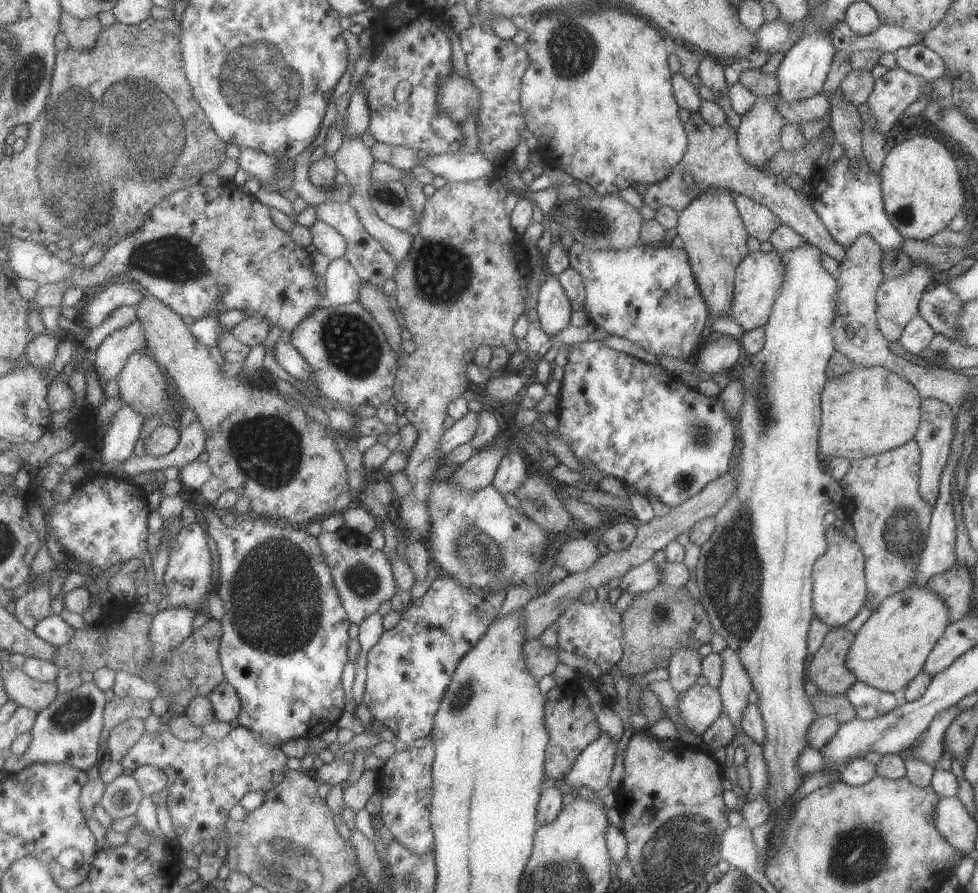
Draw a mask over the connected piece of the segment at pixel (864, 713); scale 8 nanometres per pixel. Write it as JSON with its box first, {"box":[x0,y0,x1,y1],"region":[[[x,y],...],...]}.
{"box":[844,679,905,720],"region":[[[858,679],[844,695],[854,706],[857,718],[862,720],[878,718],[905,702],[900,695],[882,692]]]}

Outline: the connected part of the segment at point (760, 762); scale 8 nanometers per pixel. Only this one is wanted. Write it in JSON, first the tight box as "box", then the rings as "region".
{"box":[732,729,768,801],"region":[[[742,729],[736,733],[732,744],[735,748],[744,748],[744,752],[746,752],[747,763],[745,765],[748,767],[752,782],[752,788],[750,788],[746,800],[753,801],[764,794],[768,788],[766,786],[768,784],[768,770],[766,770],[766,760],[762,754],[762,747],[748,738]]]}

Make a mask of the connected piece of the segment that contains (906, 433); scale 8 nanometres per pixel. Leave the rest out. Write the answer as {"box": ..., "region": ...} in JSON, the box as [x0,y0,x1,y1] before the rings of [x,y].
{"box":[818,366,921,461],"region":[[[856,366],[834,380],[827,380],[821,394],[821,414],[822,424],[820,424],[818,444],[823,459],[826,461],[833,457],[840,457],[849,461],[860,460],[885,453],[908,444],[910,440],[915,440],[914,436],[920,428],[921,398],[918,390],[895,372],[884,367]]]}

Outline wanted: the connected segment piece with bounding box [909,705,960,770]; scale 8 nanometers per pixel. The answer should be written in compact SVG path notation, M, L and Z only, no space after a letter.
M956 705L946 710L940 710L932 719L922 742L911 749L909 756L936 770L938 761L942 756L945 756L944 736L946 736L946 729L958 714L960 714L960 710Z

